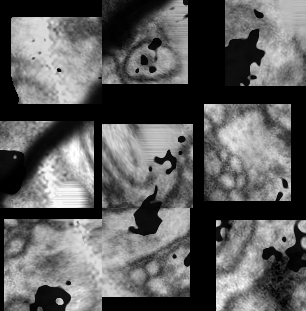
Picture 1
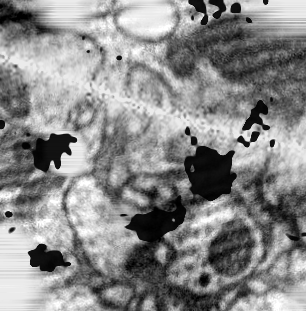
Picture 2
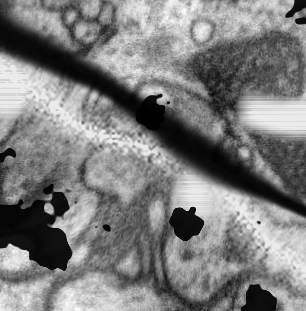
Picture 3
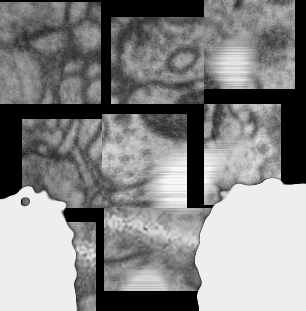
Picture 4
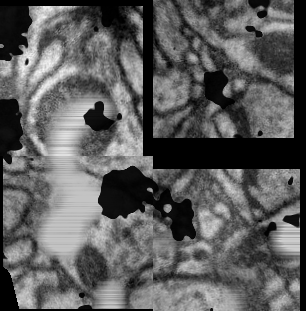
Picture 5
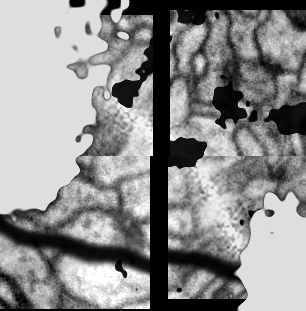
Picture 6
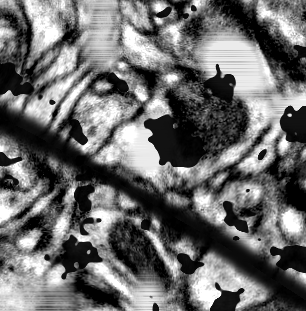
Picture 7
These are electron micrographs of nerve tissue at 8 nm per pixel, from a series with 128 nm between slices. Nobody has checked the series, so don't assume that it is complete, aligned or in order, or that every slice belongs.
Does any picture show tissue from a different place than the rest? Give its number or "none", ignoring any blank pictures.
none

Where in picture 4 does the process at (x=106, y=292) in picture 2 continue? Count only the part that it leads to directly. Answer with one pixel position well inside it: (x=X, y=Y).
(x=112, y=250)

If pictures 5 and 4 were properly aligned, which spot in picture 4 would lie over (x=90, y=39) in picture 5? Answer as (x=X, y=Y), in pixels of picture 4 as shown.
(x=170, y=65)

